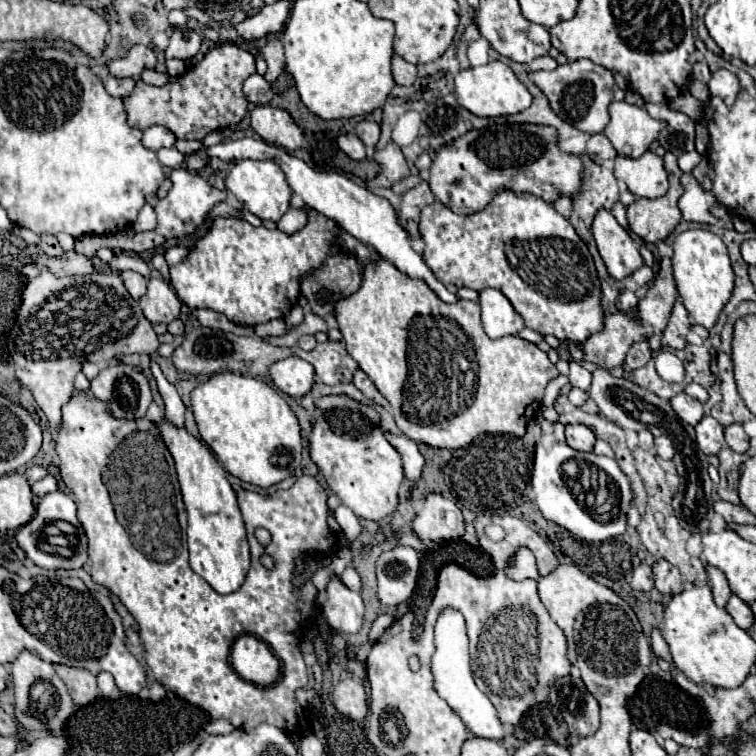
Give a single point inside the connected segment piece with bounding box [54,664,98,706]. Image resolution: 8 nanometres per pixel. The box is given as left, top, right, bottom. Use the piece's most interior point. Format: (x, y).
(81, 686)

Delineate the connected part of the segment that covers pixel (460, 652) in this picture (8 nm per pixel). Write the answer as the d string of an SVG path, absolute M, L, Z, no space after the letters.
M448 606L438 614L436 630L434 630L434 644L436 652L432 656L432 676L434 676L434 690L436 694L460 716L460 720L466 724L466 728L482 738L502 740L504 728L498 720L496 708L488 700L484 692L478 690L472 678L470 670L470 656L468 656L468 636L466 636L466 622L460 610Z

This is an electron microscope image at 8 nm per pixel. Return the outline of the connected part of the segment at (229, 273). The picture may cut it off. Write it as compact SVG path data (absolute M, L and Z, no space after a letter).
M308 210L306 228L292 236L280 230L266 230L264 226L254 228L246 220L216 218L210 232L196 242L190 260L170 268L170 282L190 310L216 310L240 326L284 318L298 304L298 280L302 272L318 268L330 252L348 254L334 242L336 230L338 224L334 220L314 210Z

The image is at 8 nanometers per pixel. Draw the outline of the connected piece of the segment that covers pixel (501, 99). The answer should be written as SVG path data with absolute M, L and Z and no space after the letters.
M490 62L486 66L466 68L456 76L456 98L462 108L470 110L480 118L498 118L524 112L532 104L532 96L526 86L514 76L514 72L504 62Z

